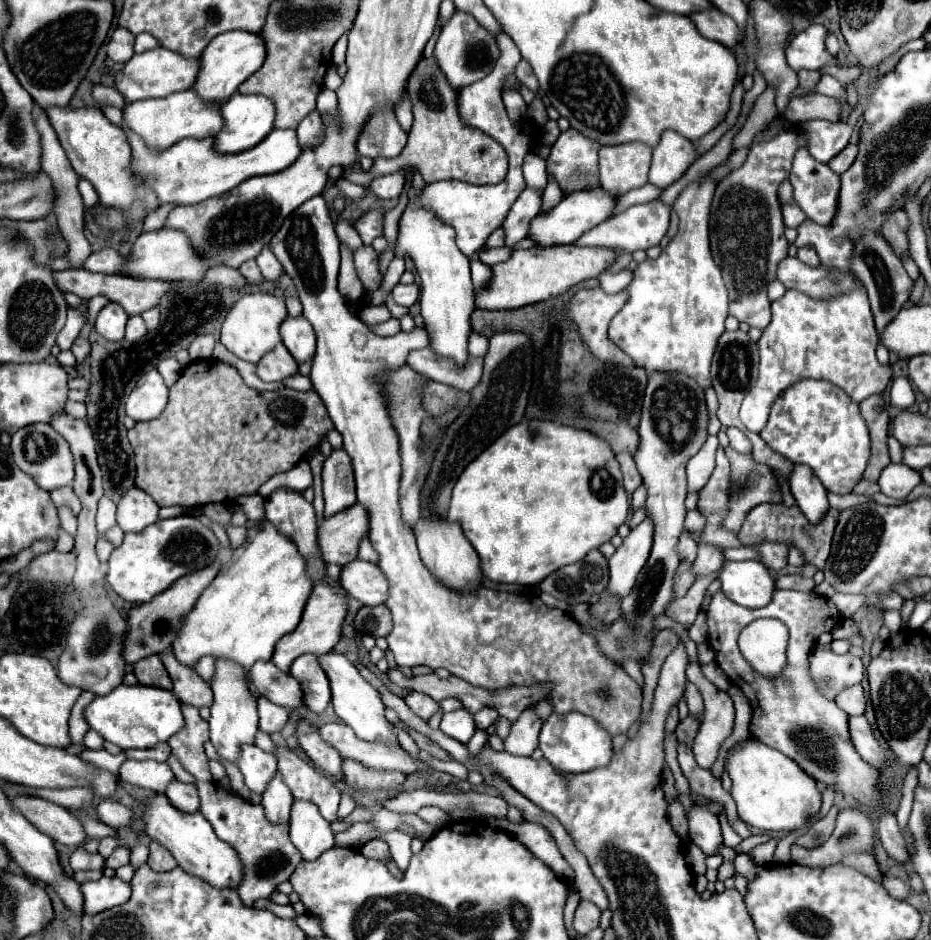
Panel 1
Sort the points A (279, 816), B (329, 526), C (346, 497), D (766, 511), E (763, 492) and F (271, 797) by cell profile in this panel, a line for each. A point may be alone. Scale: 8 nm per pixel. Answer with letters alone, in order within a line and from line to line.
A F
B
C
D
E

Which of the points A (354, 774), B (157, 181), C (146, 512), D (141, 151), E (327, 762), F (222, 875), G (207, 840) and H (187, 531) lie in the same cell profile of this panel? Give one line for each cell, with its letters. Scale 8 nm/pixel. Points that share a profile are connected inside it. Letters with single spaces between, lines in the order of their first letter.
A
B D
C
E
F G
H

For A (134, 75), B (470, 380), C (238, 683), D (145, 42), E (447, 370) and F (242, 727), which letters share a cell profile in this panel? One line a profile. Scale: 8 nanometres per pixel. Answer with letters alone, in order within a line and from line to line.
A
B E
C F
D

